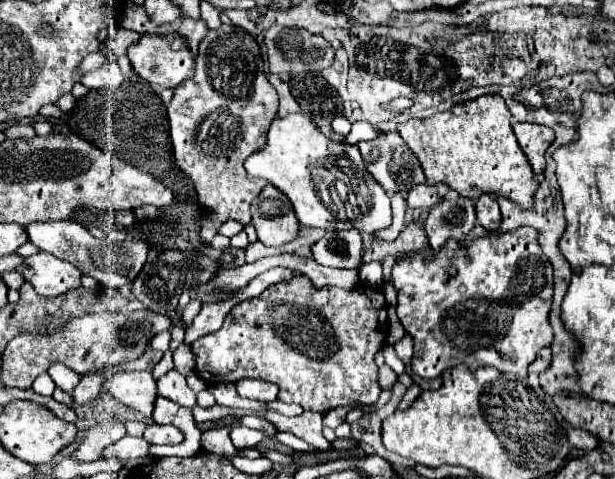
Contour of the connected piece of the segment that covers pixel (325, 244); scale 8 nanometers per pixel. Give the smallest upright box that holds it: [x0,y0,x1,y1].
[313,229,363,269]

